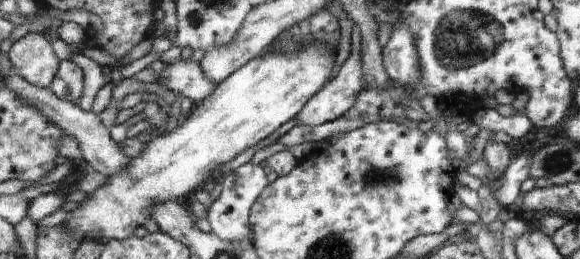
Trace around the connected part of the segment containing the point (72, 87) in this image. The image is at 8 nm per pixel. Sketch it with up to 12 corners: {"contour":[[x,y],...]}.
{"contour":[[61,63],[49,89],[72,103],[81,98],[84,76],[80,66]]}

